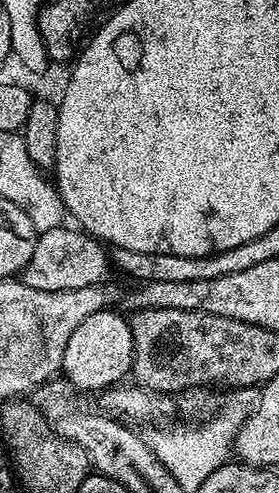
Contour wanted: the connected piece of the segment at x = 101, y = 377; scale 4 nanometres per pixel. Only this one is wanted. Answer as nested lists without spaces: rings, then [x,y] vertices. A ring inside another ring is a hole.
[[[108,307],[81,319],[77,331],[73,331],[69,344],[65,346],[62,376],[67,376],[68,383],[83,393],[95,395],[118,386],[130,374],[133,363],[131,322],[122,312],[114,312],[117,311]]]

